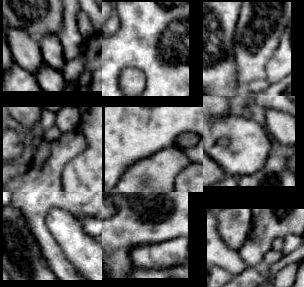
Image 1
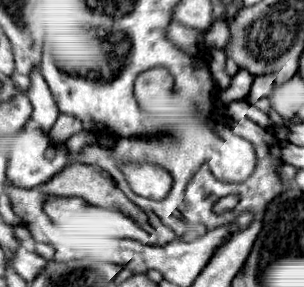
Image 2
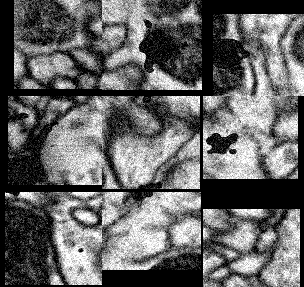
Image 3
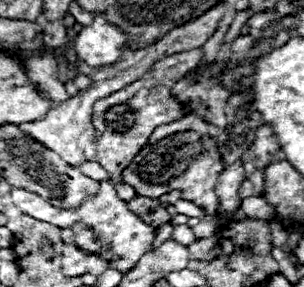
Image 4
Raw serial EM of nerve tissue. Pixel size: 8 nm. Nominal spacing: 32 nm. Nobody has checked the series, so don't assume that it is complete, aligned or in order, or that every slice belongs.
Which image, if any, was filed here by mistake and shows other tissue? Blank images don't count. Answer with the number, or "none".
4

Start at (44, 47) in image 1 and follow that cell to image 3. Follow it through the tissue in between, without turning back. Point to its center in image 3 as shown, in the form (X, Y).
(67, 68)

